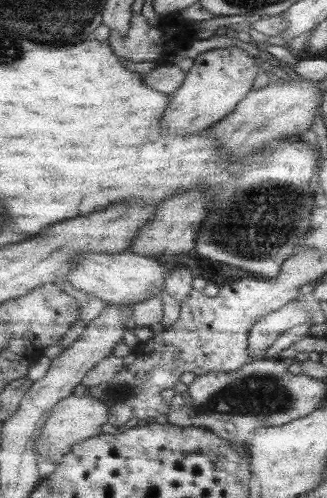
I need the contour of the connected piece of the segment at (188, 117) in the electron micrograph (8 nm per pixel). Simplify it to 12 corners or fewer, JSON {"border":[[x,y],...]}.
{"border":[[241,47],[196,59],[165,127],[209,130],[265,81]]}

